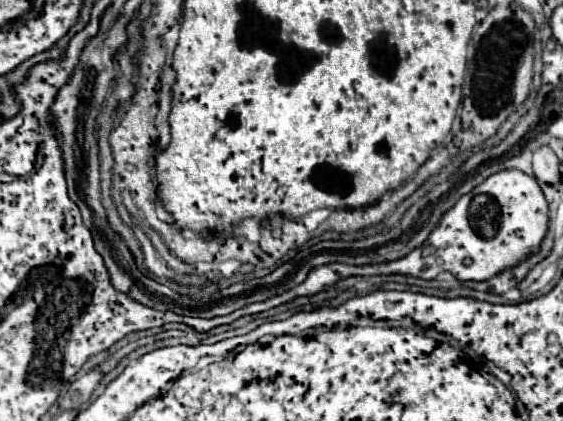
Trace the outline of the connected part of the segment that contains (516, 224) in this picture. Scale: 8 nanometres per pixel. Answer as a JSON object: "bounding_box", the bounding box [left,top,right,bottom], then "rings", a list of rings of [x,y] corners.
{"bounding_box":[331,168,547,280],"rings":[[[509,168],[491,174],[485,182],[461,196],[457,204],[443,214],[439,226],[429,238],[411,250],[411,254],[383,262],[351,266],[335,262],[331,268],[341,276],[373,276],[373,274],[411,274],[433,280],[441,272],[451,272],[457,280],[489,280],[505,268],[513,268],[527,254],[539,250],[547,232],[547,200],[535,178],[521,170]]]}

